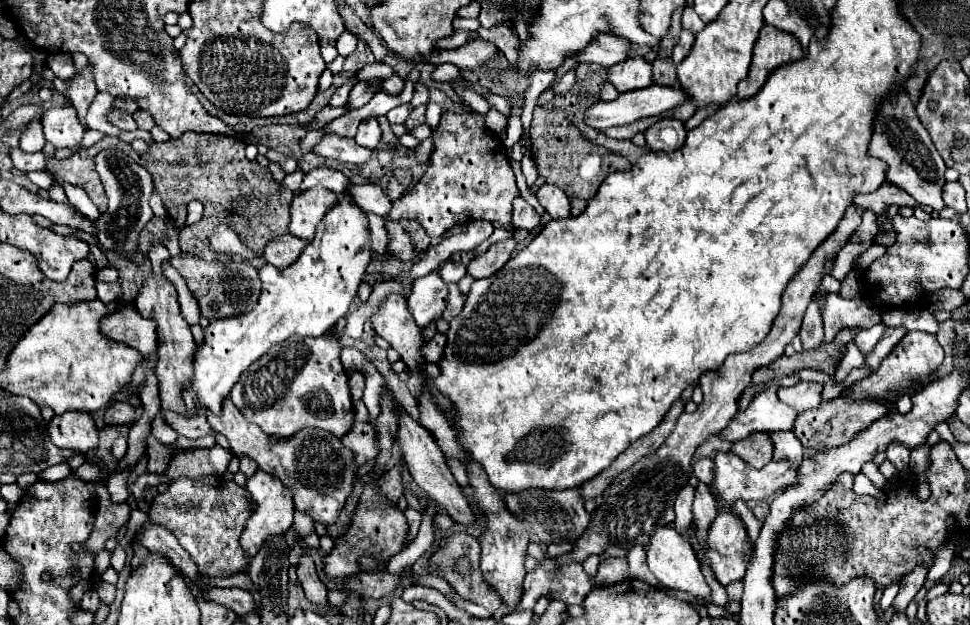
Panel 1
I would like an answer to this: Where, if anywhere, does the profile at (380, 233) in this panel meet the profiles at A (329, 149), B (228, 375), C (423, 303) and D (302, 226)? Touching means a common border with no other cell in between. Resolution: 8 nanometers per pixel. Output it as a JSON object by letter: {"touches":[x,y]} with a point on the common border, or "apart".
{"A":"apart","B":{"touches":[370,232]},"C":"apart","D":"apart"}

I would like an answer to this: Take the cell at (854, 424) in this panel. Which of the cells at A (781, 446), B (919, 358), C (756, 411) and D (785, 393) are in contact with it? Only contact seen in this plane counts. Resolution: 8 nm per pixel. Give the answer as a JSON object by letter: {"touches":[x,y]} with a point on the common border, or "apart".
{"A":{"touches":[798,439]},"B":{"touches":[867,399]},"C":{"touches":[793,421]},"D":{"touches":[810,408]}}

